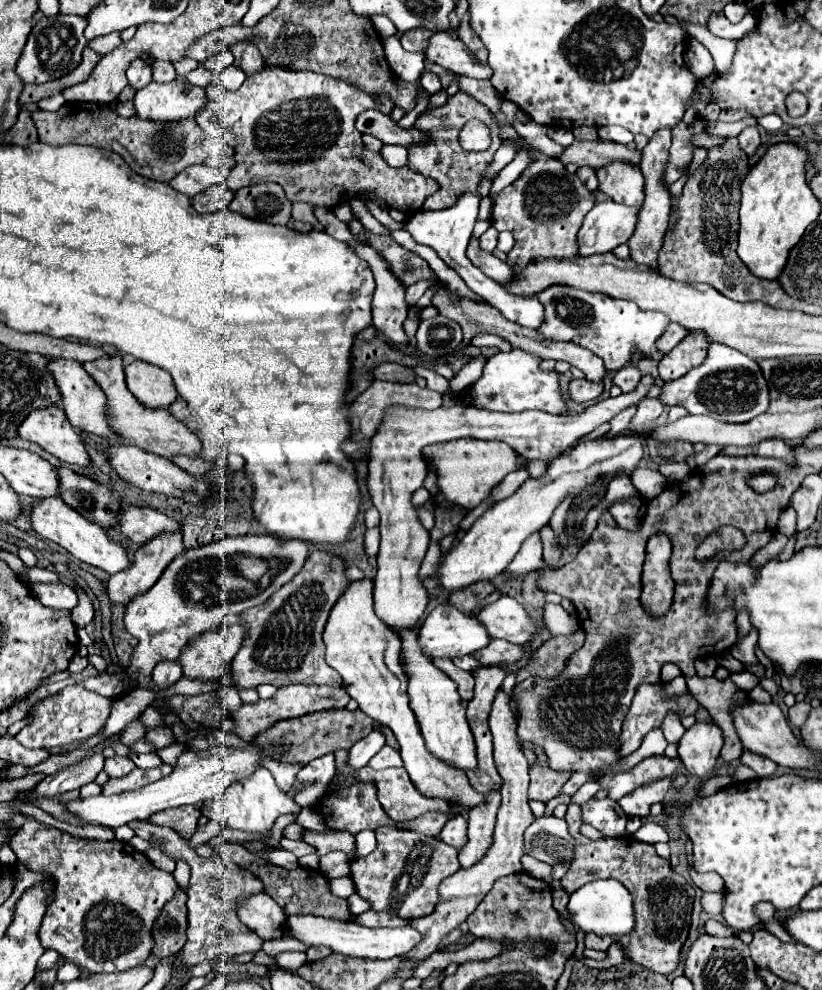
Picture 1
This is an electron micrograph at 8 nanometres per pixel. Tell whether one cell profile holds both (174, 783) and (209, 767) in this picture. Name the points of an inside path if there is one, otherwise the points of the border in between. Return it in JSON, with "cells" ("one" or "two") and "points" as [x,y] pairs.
{"cells":"one","points":[[208,768]]}

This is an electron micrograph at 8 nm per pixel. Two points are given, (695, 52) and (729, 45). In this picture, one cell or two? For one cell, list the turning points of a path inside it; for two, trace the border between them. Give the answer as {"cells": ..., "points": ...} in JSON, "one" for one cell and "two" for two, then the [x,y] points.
{"cells":"two","points":[[694,40],[698,40],[700,43],[702,43],[702,45],[705,45],[710,50],[710,53],[712,54],[712,57],[715,61],[716,75]]}

